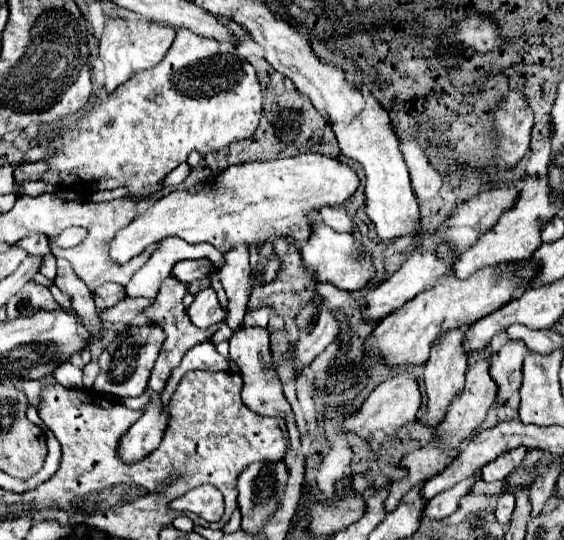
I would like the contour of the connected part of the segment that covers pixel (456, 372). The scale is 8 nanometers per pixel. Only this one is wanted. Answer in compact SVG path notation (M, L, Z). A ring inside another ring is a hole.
M464 325L460 329L452 329L448 333L444 333L442 337L438 337L438 341L434 343L434 347L430 351L430 359L424 365L426 413L420 419L420 423L424 423L426 427L436 427L446 417L452 399L458 397L460 391L462 391L462 387L464 387L464 375L466 375L466 359L468 359L468 355L464 353L462 339L464 339L464 331L466 329L468 329L468 325Z

